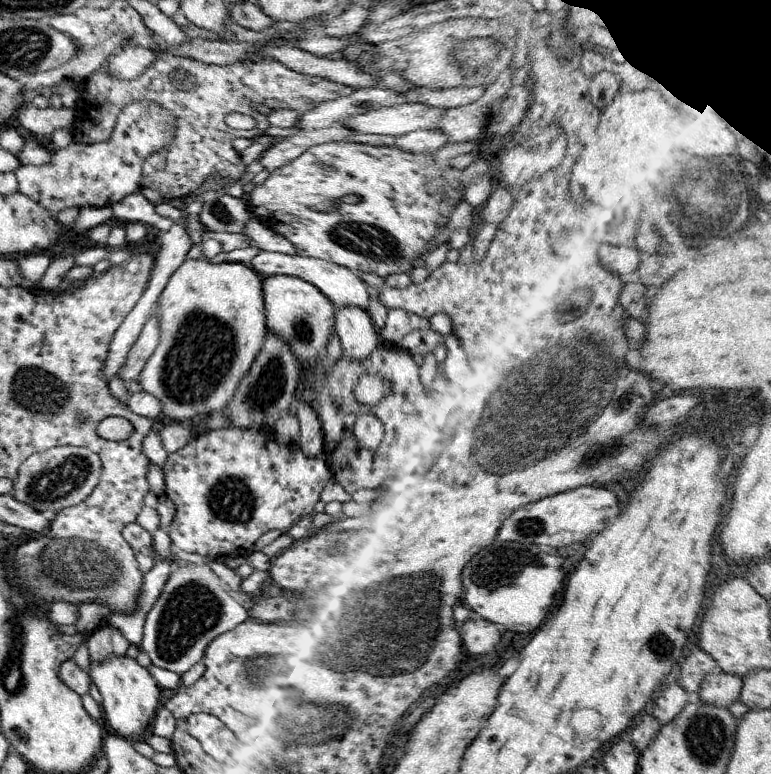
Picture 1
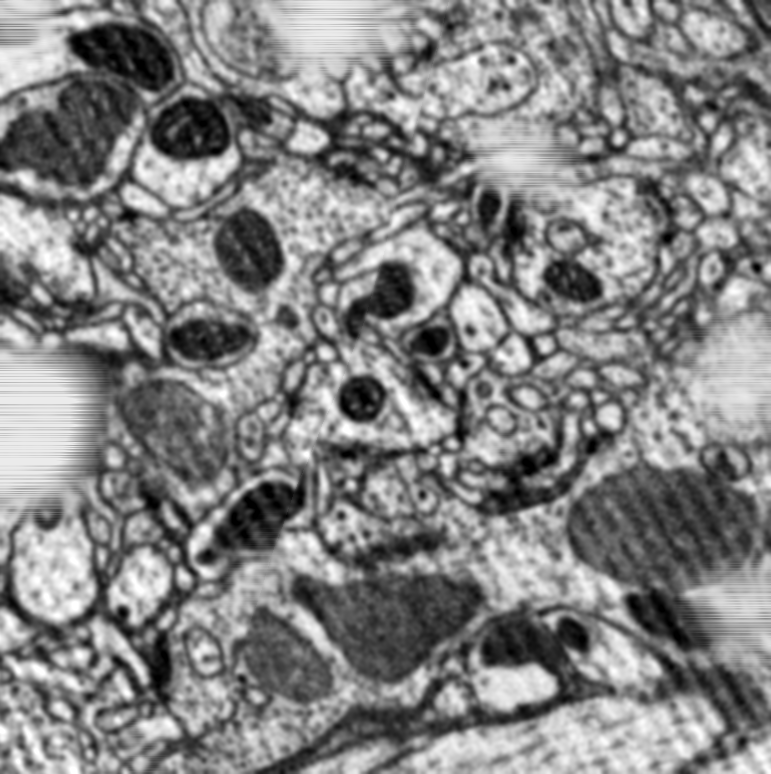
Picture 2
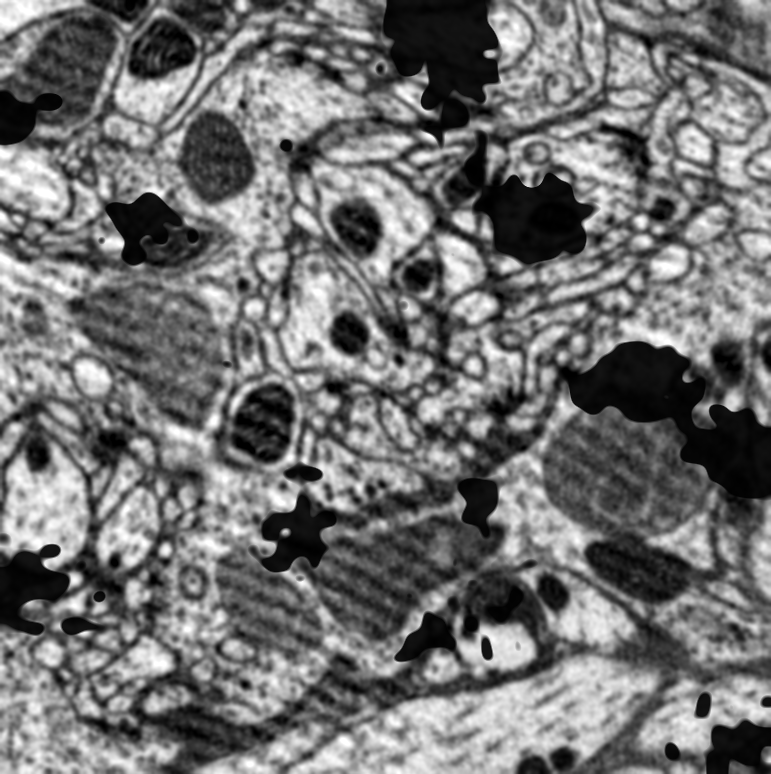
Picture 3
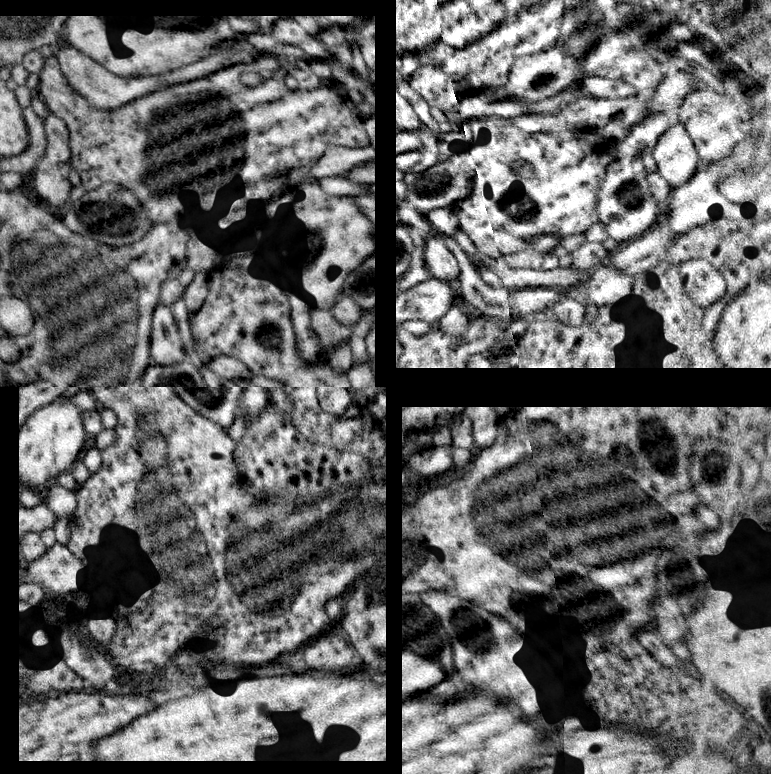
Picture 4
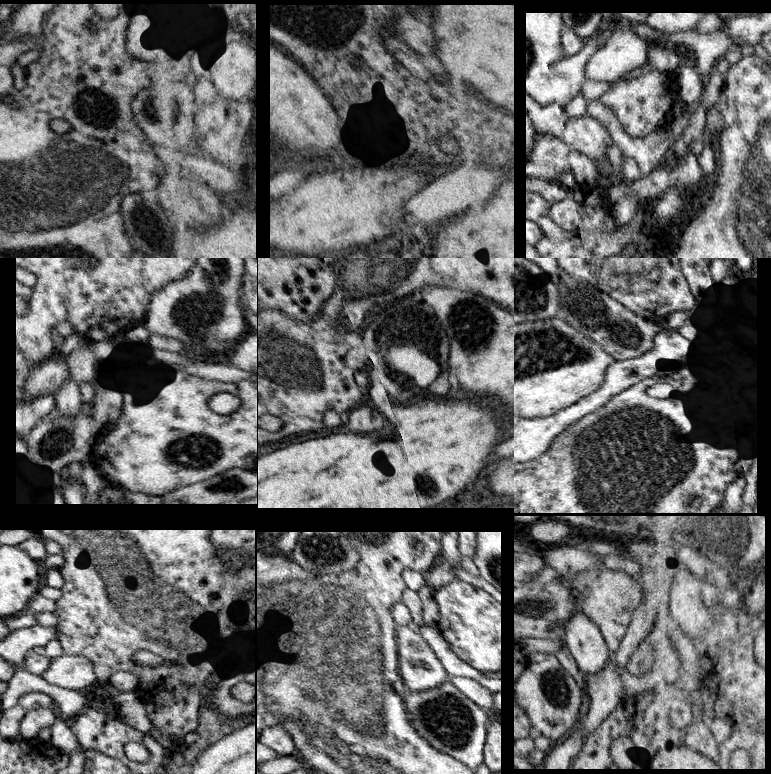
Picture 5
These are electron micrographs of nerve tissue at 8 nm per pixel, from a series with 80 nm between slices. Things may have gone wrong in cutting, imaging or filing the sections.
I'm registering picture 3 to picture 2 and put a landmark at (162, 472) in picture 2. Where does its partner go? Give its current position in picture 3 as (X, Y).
(146, 388)

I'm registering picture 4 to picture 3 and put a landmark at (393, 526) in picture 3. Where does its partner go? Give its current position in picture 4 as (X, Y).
(308, 500)

